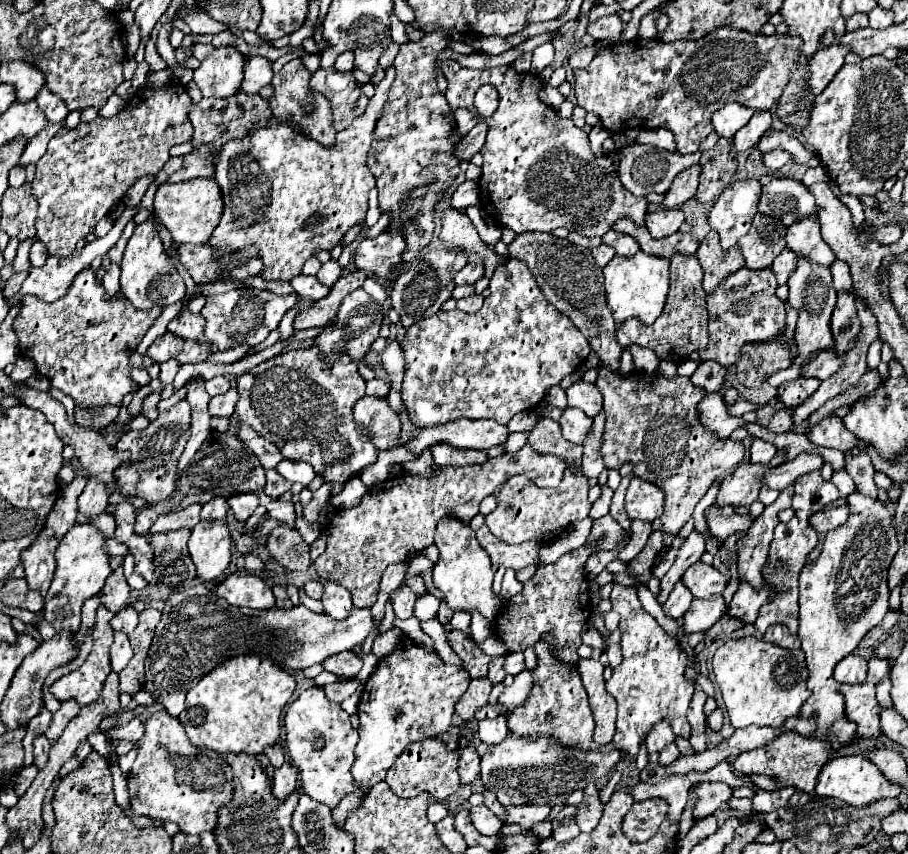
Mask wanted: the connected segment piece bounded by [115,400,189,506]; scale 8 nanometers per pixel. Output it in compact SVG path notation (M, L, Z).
M181 400L173 408L159 412L157 420L153 420L145 430L133 432L121 436L115 448L127 448L131 452L129 466L137 470L139 482L137 482L137 496L143 498L149 506L163 502L171 496L175 482L173 482L173 468L177 466L177 456L181 456L185 448L185 440L189 438L189 404L187 400Z

